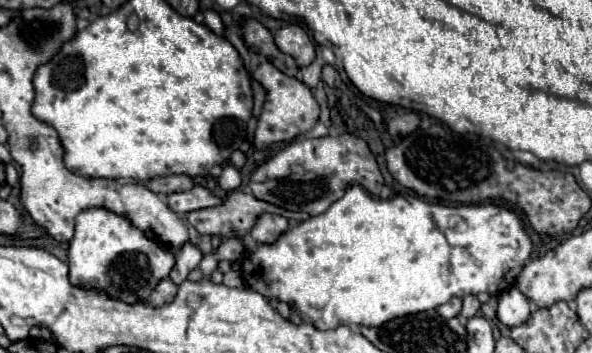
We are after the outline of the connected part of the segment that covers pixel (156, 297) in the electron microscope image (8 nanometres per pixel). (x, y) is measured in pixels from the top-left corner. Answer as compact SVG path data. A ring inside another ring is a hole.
M163 278L163 280L157 284L157 288L151 292L151 302L153 302L153 306L161 306L161 304L171 302L173 296L175 296L175 292L177 292L177 284L173 284L171 278Z

